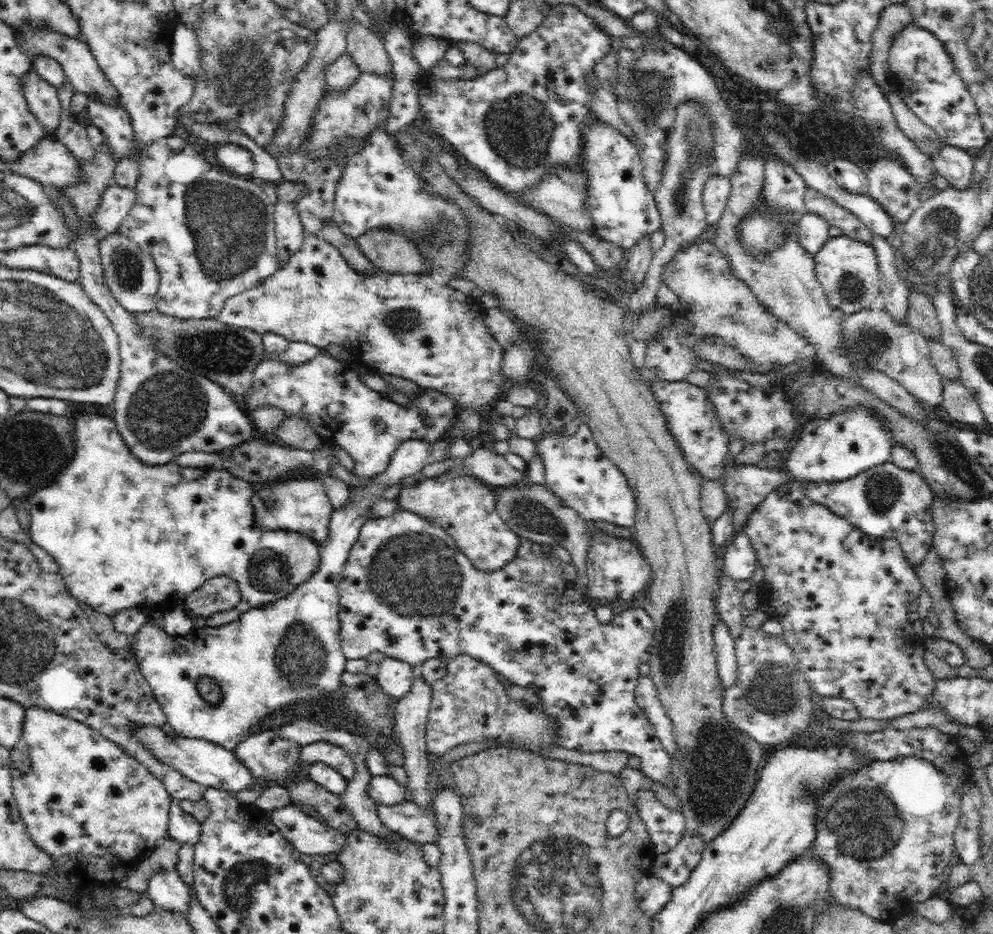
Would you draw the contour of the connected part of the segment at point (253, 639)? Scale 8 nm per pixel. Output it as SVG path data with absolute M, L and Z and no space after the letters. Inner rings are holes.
M460 408L448 436L442 437L436 442L428 443L428 441L420 439L402 441L402 444L399 444L394 451L387 469L375 477L373 483L365 487L351 487L346 508L342 506L342 510L335 510L330 518L330 524L328 524L326 540L317 544L320 560L318 560L316 570L308 576L308 580L298 584L288 596L260 607L251 608L243 612L238 620L228 624L219 627L205 625L200 629L193 629L192 632L183 636L166 633L154 618L148 617L142 628L132 637L132 649L137 656L141 673L152 687L153 694L167 717L167 723L176 731L176 735L208 740L228 751L235 751L242 740L246 740L253 734L250 730L252 726L257 728L262 726L265 716L304 700L310 702L312 698L320 698L320 696L340 688L340 675L345 671L347 658L339 643L341 622L337 588L343 579L344 563L352 545L358 538L359 529L370 517L369 513L374 502L382 498L382 494L388 486L398 485L400 480L420 472L426 464L446 459L446 448L452 444L452 440L462 438L465 441L471 441L481 434L482 411L487 408ZM200 676L207 676L215 680L220 687L221 697L218 704L209 704L200 697L198 685L196 685Z

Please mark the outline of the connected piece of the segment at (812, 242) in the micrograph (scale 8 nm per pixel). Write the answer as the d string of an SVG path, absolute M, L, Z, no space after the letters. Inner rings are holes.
M804 212L796 226L798 243L803 246L807 254L814 256L831 238L829 230L830 228L825 218L816 213Z

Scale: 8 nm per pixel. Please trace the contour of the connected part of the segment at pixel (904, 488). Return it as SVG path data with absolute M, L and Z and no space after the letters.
M892 461L868 468L859 475L843 481L829 483L798 482L804 494L818 505L827 507L851 525L878 538L896 539L906 560L916 569L932 547L934 521L932 521L933 490L923 475L898 467Z

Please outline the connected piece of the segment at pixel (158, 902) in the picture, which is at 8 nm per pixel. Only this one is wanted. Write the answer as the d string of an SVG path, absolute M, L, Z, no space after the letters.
M160 869L153 872L148 879L147 894L156 908L184 914L189 910L189 886L176 870Z

